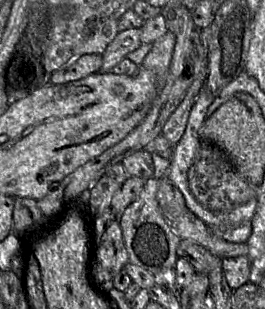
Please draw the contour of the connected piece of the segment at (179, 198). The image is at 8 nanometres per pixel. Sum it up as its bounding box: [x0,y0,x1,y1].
[157,176,249,258]

